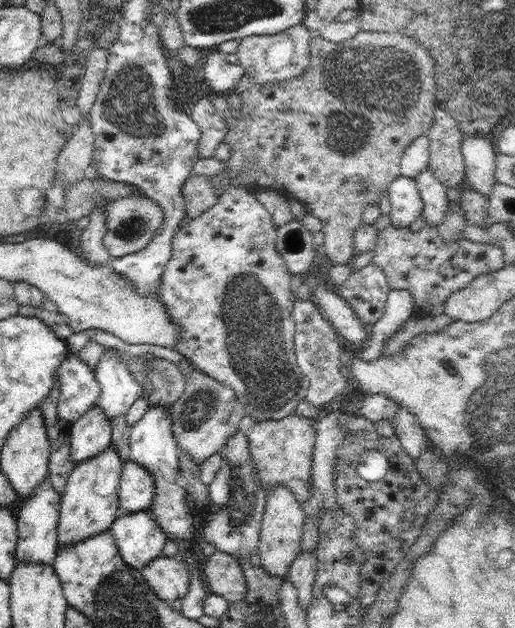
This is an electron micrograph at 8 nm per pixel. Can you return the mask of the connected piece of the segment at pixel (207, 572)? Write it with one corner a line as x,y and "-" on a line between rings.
216,549
202,560
201,574
210,593
223,596
231,604
246,598
246,579
234,555

